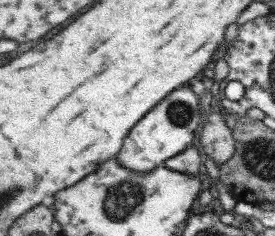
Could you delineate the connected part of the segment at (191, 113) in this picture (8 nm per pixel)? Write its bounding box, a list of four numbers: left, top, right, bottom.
[116,87,201,173]

